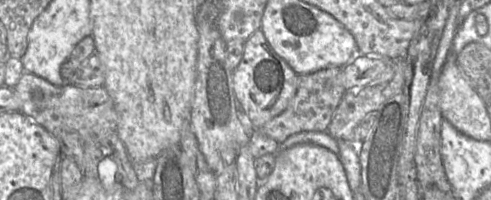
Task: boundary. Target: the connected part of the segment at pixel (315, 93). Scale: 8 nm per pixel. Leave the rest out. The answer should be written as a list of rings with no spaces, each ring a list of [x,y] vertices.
[[[328,67],[313,73],[300,74],[296,93],[287,108],[255,131],[260,131],[279,144],[300,132],[326,131],[345,92],[343,67]]]

